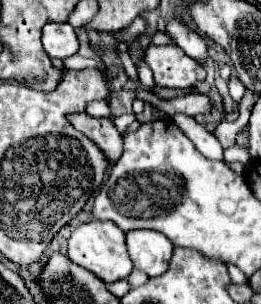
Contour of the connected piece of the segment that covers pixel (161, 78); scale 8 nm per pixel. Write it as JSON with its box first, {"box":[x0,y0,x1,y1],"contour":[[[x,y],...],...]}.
{"box":[145,45,205,89],"contour":[[[149,45],[145,63],[151,67],[155,84],[169,89],[191,89],[195,81],[205,79],[205,69],[191,59],[179,45]]]}

